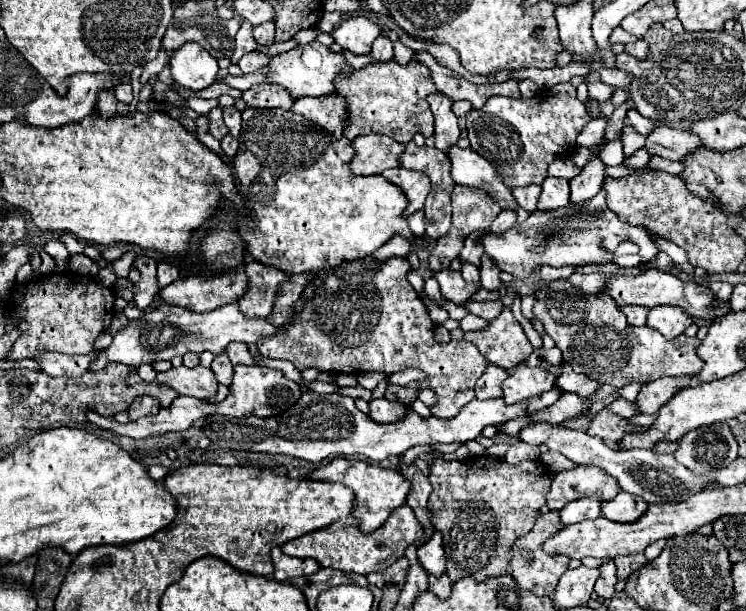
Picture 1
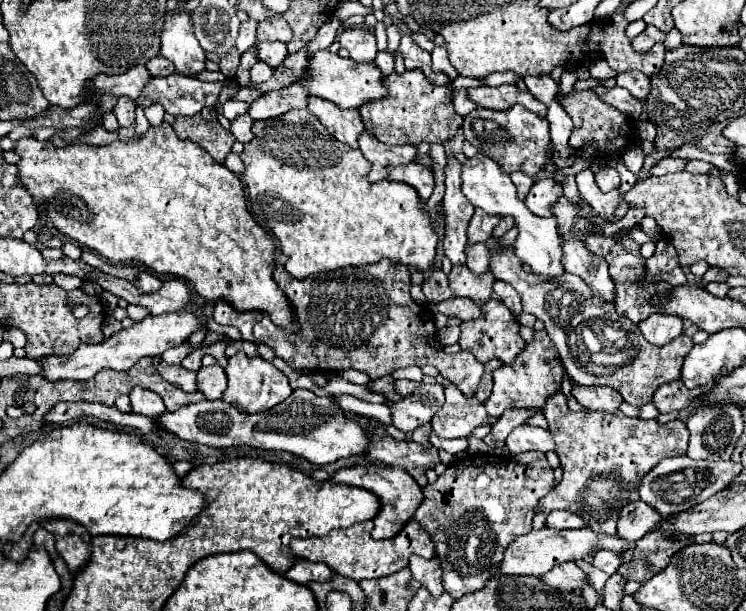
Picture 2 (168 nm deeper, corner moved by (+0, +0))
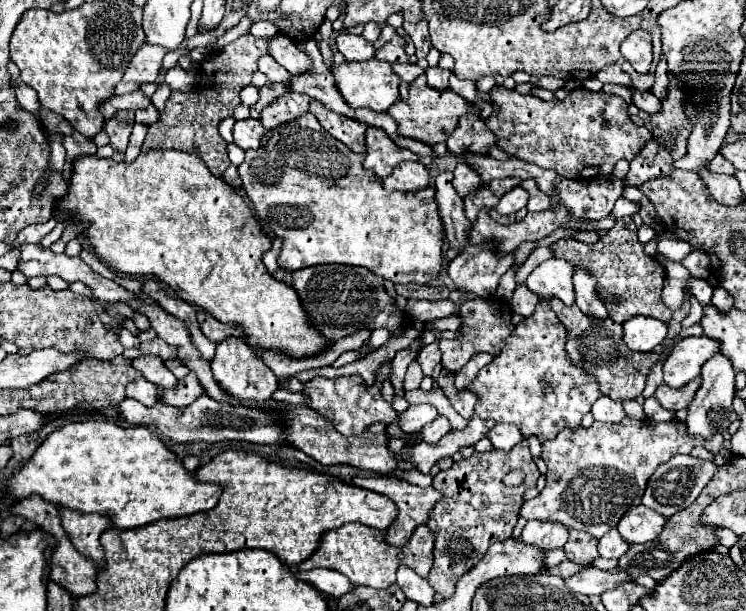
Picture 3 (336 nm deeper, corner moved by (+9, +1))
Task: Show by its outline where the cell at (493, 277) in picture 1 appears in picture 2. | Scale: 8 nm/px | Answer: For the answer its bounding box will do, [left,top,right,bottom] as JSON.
[465,243,489,273]

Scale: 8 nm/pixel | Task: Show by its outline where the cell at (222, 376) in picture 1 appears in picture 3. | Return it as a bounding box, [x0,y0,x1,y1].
[160,372,204,408]

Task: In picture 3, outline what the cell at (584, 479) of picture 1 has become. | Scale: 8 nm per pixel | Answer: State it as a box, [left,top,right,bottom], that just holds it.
[520,418,724,538]

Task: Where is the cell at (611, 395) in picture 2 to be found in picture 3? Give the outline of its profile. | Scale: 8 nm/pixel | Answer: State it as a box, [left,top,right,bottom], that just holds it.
[592,396,626,422]

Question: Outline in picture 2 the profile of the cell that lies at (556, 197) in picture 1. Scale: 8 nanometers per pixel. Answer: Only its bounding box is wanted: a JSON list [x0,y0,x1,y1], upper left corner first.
[523,179,561,217]

